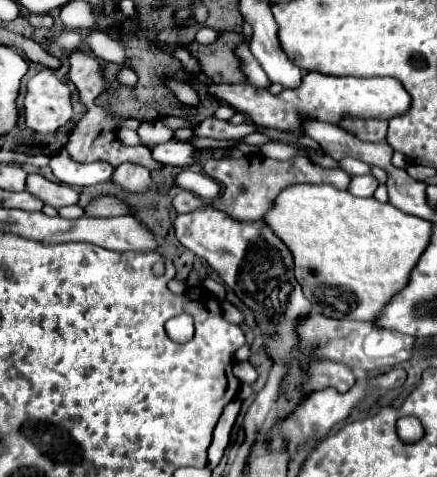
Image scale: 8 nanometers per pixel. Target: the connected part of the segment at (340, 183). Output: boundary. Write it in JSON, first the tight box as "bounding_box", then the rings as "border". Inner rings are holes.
{"bounding_box":[204,155,350,221],"border":[[[256,155],[240,157],[240,159],[228,157],[222,161],[210,159],[204,165],[204,173],[224,185],[222,197],[218,197],[218,203],[212,203],[212,207],[226,211],[230,217],[238,221],[254,221],[264,217],[266,211],[272,209],[280,191],[286,189],[288,185],[328,183],[328,185],[334,185],[336,189],[348,189],[350,185],[350,177],[342,169],[322,169],[318,165],[312,165],[310,159],[306,157],[294,157],[290,161],[276,161],[276,159],[256,157]]]}

